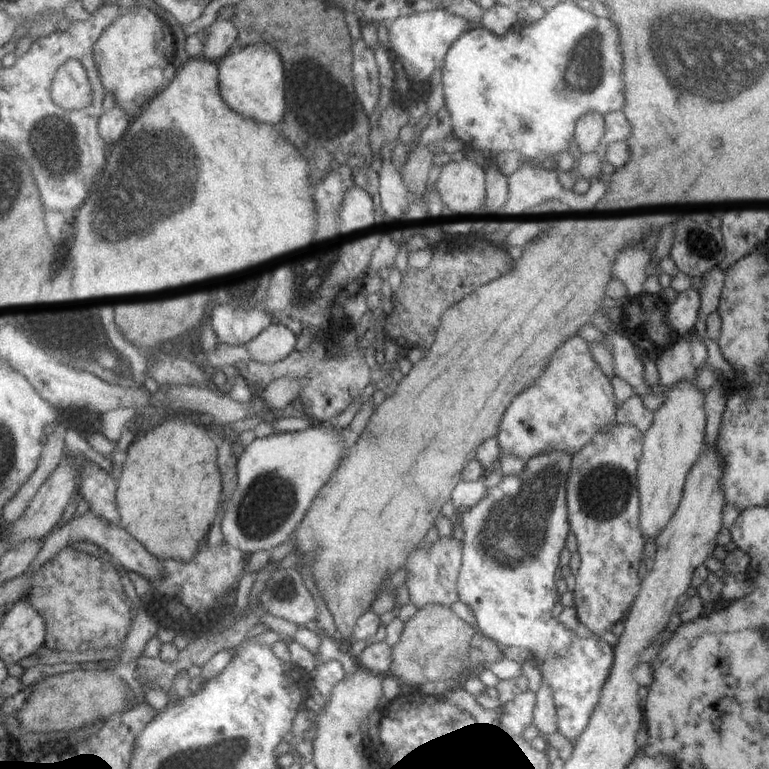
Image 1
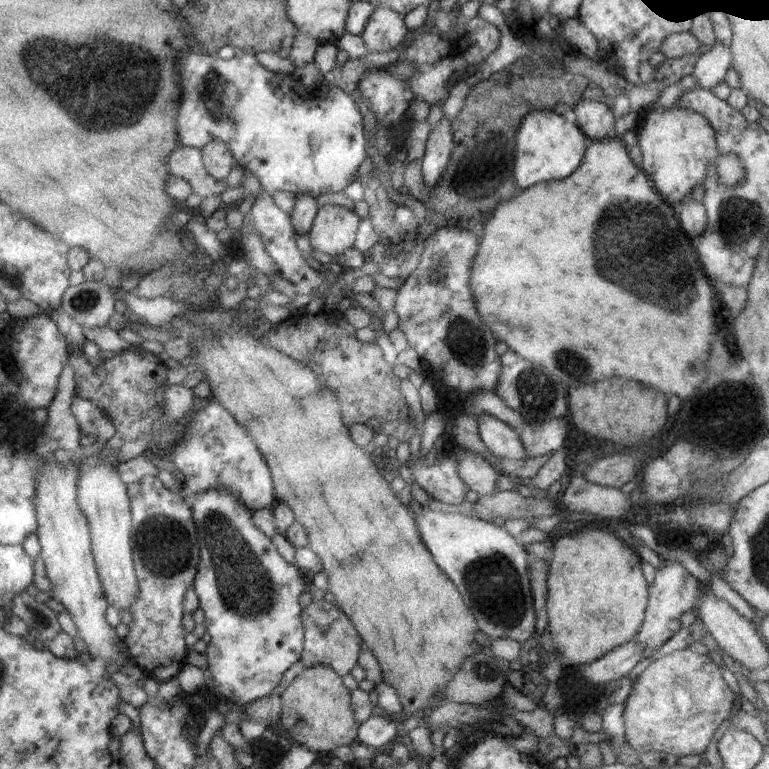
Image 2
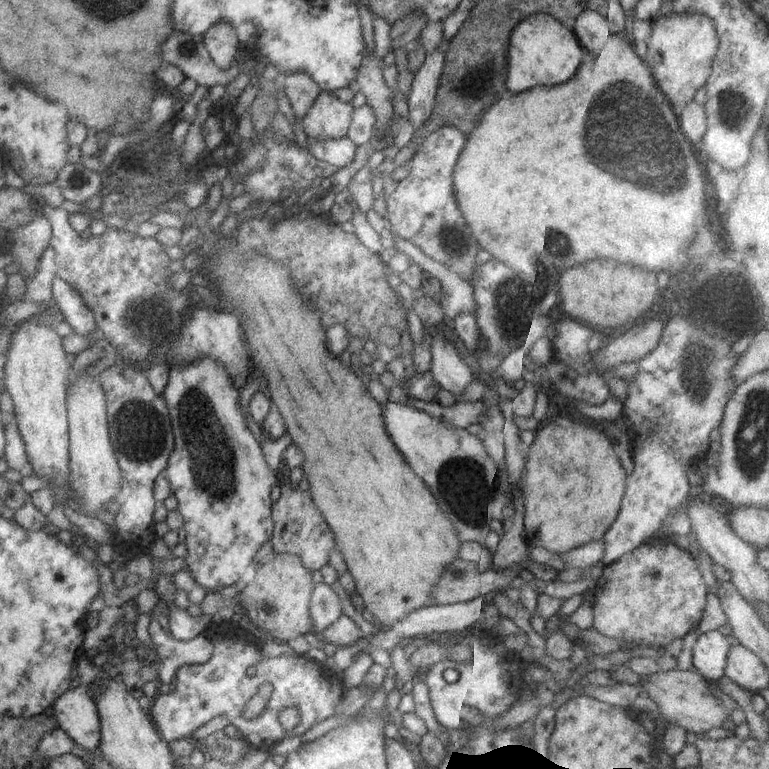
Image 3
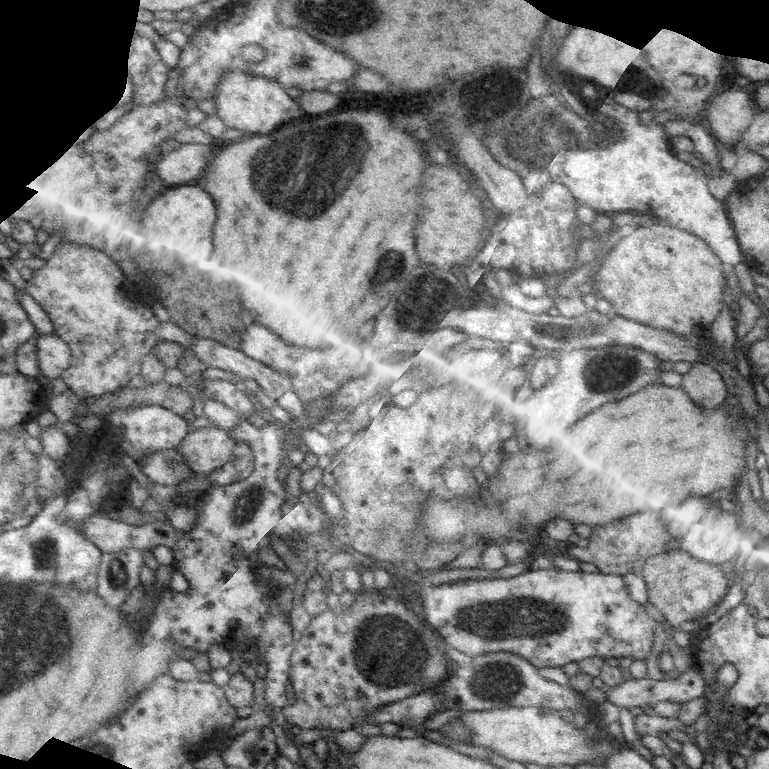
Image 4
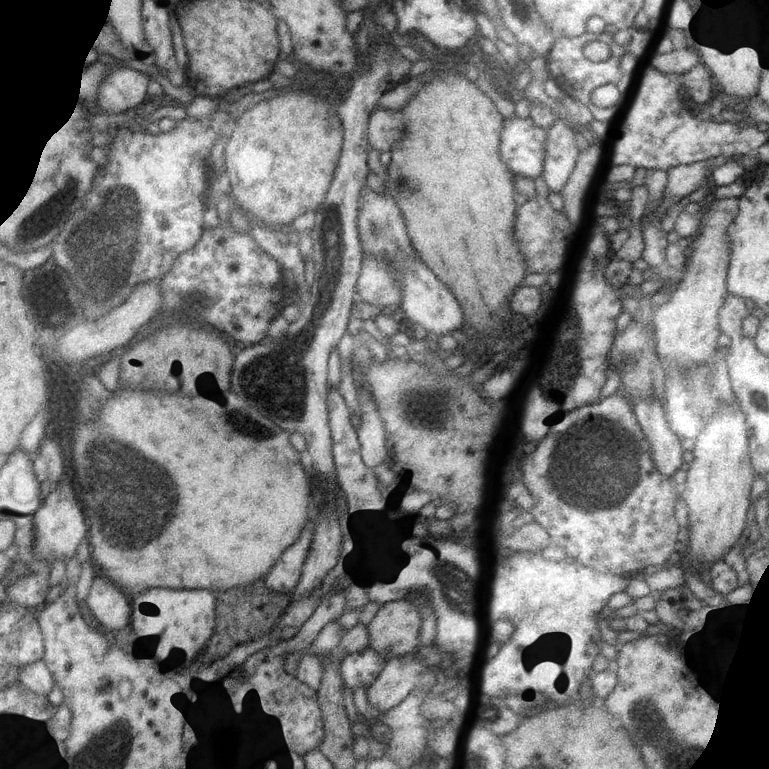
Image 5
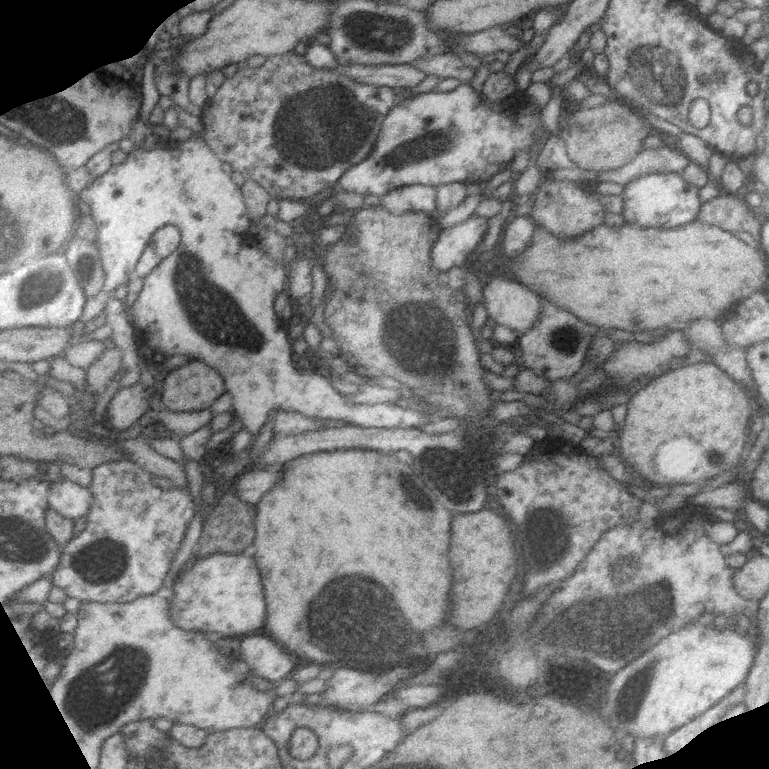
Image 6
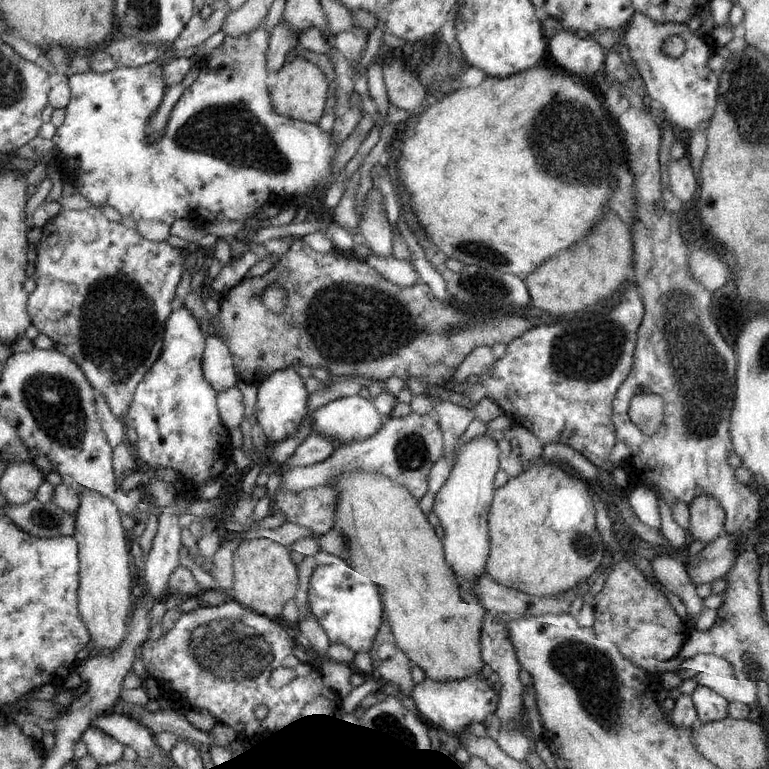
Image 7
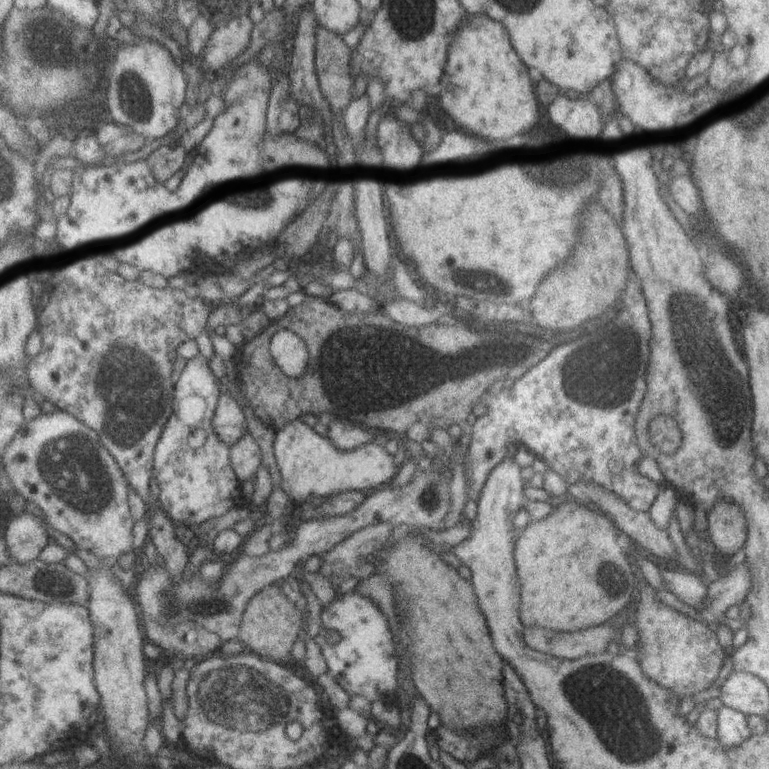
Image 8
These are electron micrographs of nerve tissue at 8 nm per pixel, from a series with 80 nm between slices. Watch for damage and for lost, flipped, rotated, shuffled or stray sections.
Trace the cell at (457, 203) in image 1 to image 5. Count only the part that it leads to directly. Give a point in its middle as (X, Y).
(395, 630)

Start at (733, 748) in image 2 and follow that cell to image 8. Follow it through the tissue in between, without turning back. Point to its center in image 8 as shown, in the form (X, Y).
(733, 729)

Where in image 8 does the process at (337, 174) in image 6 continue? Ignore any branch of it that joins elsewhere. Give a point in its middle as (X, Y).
(108, 352)

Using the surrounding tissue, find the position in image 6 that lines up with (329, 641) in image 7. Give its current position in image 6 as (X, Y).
(686, 169)

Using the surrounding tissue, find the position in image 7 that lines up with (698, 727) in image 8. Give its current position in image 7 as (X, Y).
(680, 706)

